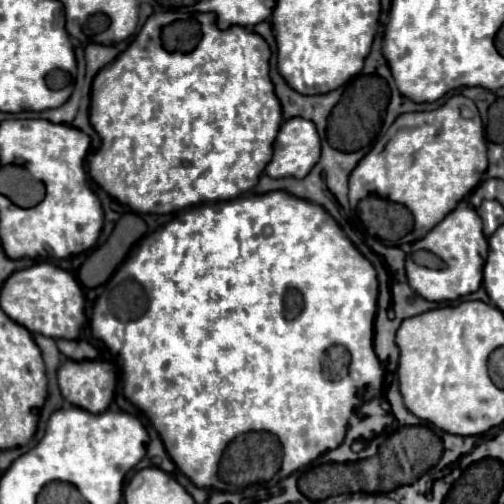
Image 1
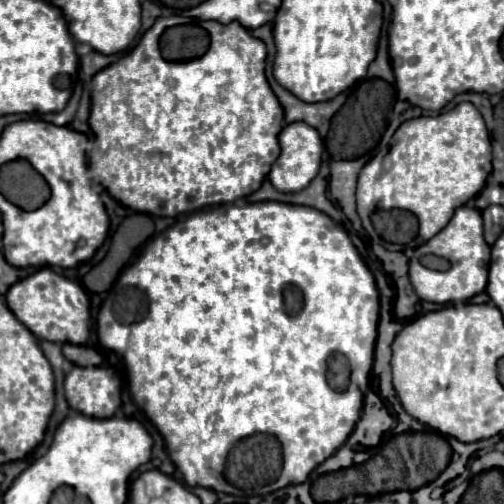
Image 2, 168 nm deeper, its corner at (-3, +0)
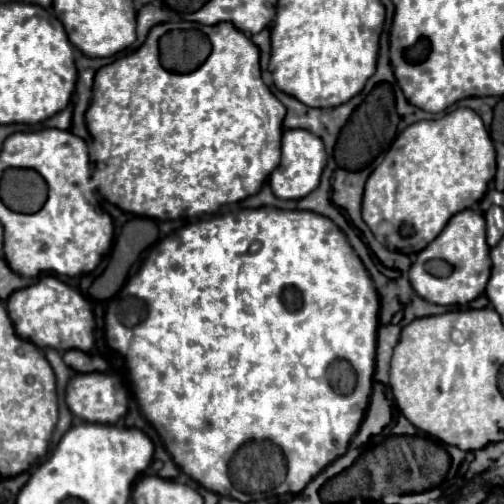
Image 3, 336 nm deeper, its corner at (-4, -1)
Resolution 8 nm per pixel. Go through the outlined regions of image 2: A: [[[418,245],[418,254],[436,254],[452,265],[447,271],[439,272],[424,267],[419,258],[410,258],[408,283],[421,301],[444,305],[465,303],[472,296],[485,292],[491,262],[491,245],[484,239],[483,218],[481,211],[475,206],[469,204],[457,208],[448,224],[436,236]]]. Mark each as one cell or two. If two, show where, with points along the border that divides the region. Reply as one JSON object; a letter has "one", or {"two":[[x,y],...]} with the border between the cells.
{"A":"one"}

